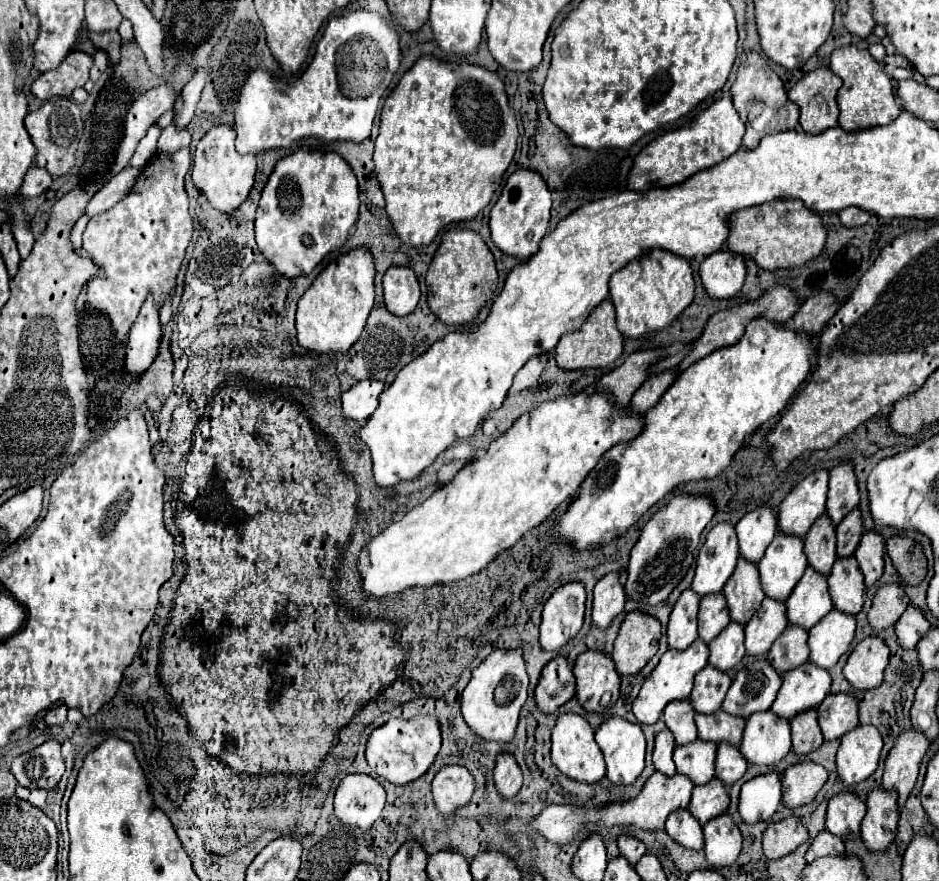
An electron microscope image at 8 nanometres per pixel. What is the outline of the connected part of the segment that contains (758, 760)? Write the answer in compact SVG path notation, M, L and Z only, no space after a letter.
M771 710L767 714L753 714L747 718L739 750L753 766L775 766L791 750L789 722Z

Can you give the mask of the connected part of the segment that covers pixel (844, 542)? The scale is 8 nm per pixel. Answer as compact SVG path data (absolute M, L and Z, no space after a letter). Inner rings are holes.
M855 508L853 514L847 514L847 518L843 518L843 522L837 526L837 558L853 556L861 534L861 512Z

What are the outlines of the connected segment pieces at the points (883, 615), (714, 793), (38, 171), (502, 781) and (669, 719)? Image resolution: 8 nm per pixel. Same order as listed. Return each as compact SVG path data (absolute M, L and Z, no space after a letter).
M897 584L879 588L867 616L871 628L879 632L889 626L895 626L903 610L907 610L907 606L909 606L909 598L903 594L903 590Z
M717 778L713 782L707 782L707 786L695 786L691 802L687 806L691 816L697 818L701 824L709 822L711 818L717 818L719 814L725 814L727 808L729 792Z
M31 166L23 178L23 184L19 188L19 196L23 198L31 198L31 196L39 196L45 190L49 190L53 178L51 174L47 174L47 170L39 168L39 166Z
M501 754L495 762L495 786L503 798L513 798L523 786L523 774L509 754Z
M671 702L671 706L667 706L667 710L663 712L663 720L675 736L677 746L695 742L695 710L691 710L689 702Z

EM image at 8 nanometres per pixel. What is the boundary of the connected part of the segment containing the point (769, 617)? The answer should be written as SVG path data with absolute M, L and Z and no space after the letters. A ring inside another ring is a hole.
M765 598L759 606L759 610L753 614L751 622L745 626L745 648L749 656L763 658L773 642L783 634L787 628L787 616L785 616L785 604L783 602L771 602L771 598Z

